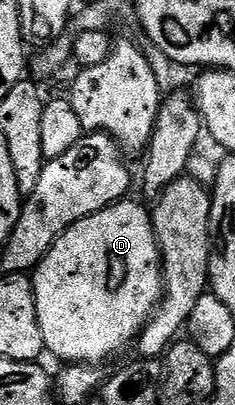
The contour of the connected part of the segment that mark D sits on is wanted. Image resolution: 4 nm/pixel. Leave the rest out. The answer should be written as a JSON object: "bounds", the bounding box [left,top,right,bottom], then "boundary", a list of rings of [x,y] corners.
{"bounds":[32,198,165,366],"boundary":[[[126,198],[117,201],[116,204],[107,206],[87,218],[71,225],[59,239],[51,246],[51,250],[37,265],[32,273],[33,289],[35,290],[35,306],[37,307],[37,317],[39,318],[39,330],[43,334],[45,352],[48,355],[58,356],[69,364],[87,364],[90,366],[100,365],[100,360],[109,360],[116,352],[121,352],[125,347],[132,345],[137,337],[141,335],[141,329],[149,321],[165,290],[165,277],[161,271],[161,249],[157,246],[157,239],[153,233],[153,218],[148,207],[144,208],[141,204],[136,204],[133,198]]]}

